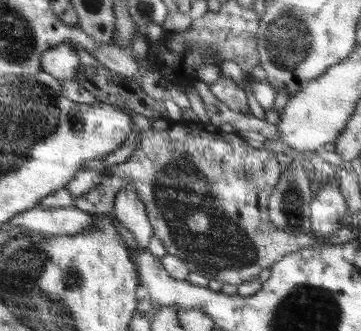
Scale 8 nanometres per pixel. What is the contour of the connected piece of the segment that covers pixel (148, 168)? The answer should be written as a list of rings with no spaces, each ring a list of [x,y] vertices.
[[[203,120],[183,121],[177,122],[176,125],[162,131],[142,131],[141,138],[137,142],[135,151],[122,163],[117,164],[113,168],[111,175],[106,175],[101,178],[101,182],[94,188],[85,191],[84,194],[74,197],[74,203],[72,207],[82,210],[82,212],[88,212],[92,214],[113,214],[113,205],[116,195],[127,186],[133,186],[133,189],[137,192],[139,199],[144,203],[146,208],[147,217],[149,223],[152,225],[153,234],[156,235],[164,245],[168,257],[174,257],[180,259],[187,267],[189,272],[200,273],[204,278],[208,280],[218,280],[222,284],[232,284],[232,286],[238,286],[243,282],[248,282],[257,278],[264,269],[269,269],[272,265],[275,265],[281,258],[284,258],[288,253],[295,250],[311,247],[314,245],[320,245],[322,243],[328,243],[325,239],[319,237],[319,241],[316,241],[312,237],[311,233],[300,234],[288,234],[279,228],[276,228],[270,221],[268,215],[268,197],[275,188],[279,181],[284,162],[276,156],[272,155],[267,149],[259,147],[250,141],[245,140],[237,132],[228,128],[218,127]]]

